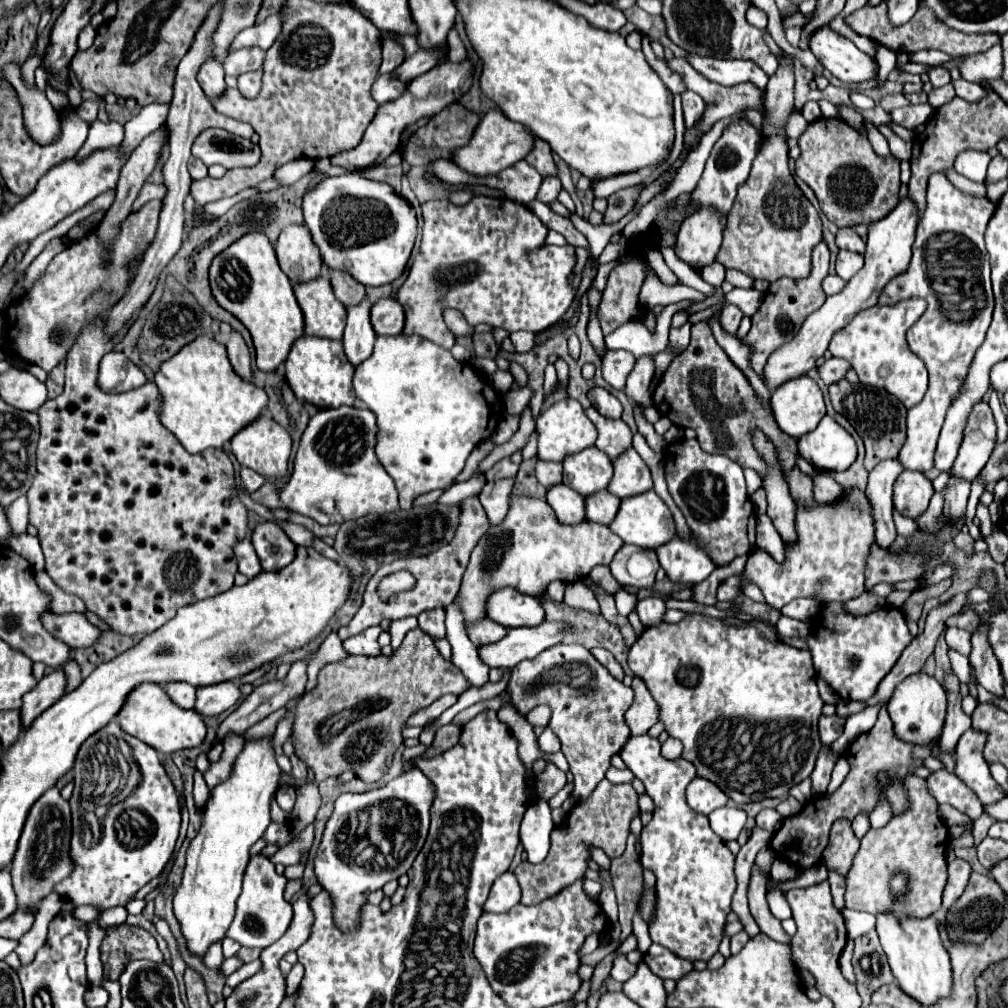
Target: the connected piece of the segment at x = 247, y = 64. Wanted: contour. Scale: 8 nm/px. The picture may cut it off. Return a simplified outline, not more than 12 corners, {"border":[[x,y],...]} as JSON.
{"border":[[250,46],[226,56],[224,72],[240,76],[264,64],[264,50]]}

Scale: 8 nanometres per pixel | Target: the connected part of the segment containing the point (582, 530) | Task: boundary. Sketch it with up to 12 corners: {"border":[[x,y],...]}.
{"border":[[534,498],[472,550],[454,604],[486,618],[492,592],[544,594],[610,564],[622,540],[566,526]]}

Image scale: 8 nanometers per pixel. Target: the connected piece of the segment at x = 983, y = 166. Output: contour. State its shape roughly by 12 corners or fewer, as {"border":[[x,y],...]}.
{"border":[[962,152],[956,172],[972,182],[984,182],[990,156]]}

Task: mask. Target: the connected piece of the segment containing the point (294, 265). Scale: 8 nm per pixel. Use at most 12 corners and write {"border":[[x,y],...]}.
{"border":[[288,226],[276,242],[292,284],[320,276],[320,250],[306,226]]}

